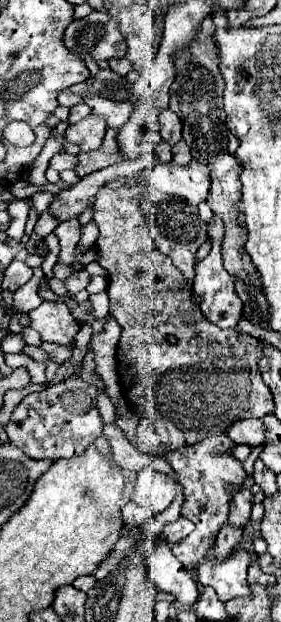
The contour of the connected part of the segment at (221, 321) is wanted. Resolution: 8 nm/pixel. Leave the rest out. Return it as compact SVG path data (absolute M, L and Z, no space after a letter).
M218 214L212 216L212 220L208 222L208 242L210 242L210 254L196 264L196 276L194 276L194 292L202 298L202 314L208 322L220 326L220 328L234 328L238 324L238 320L242 318L242 302L236 296L234 290L234 280L232 276L226 272L226 268L222 266L222 236L224 236L224 226Z

